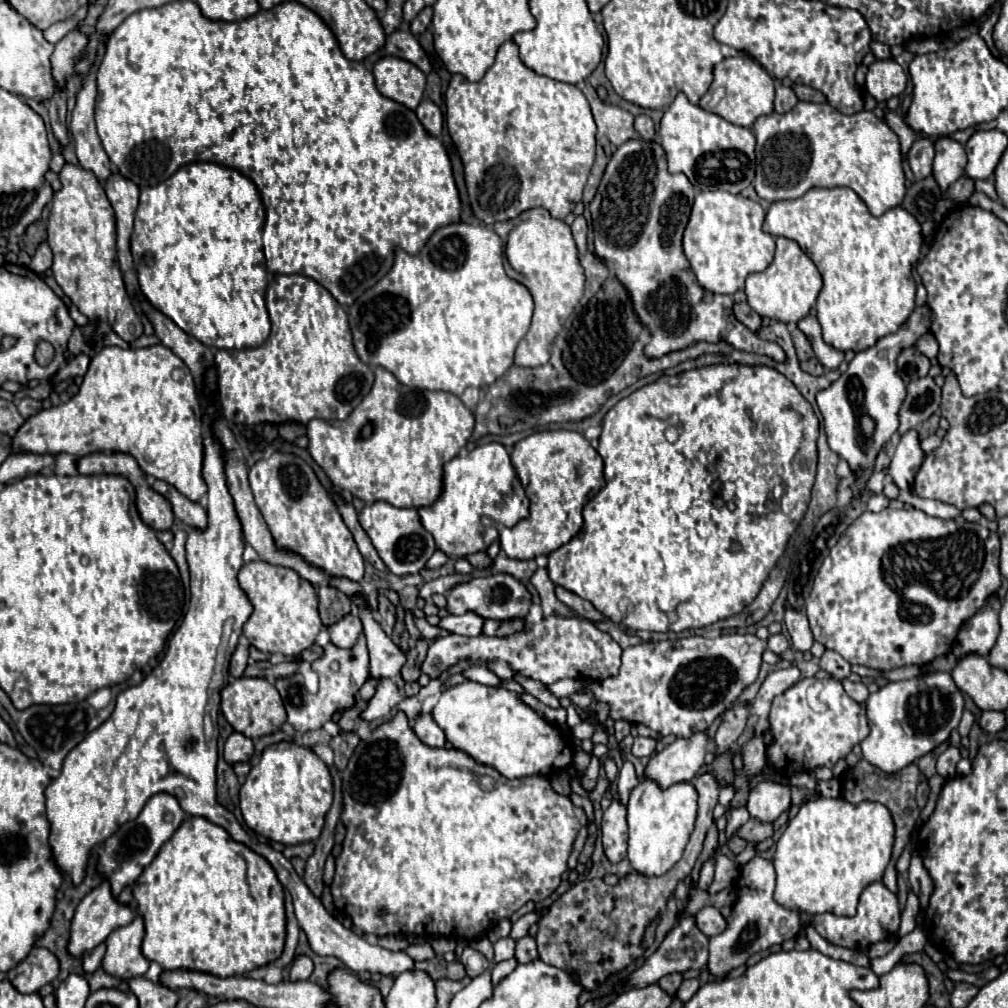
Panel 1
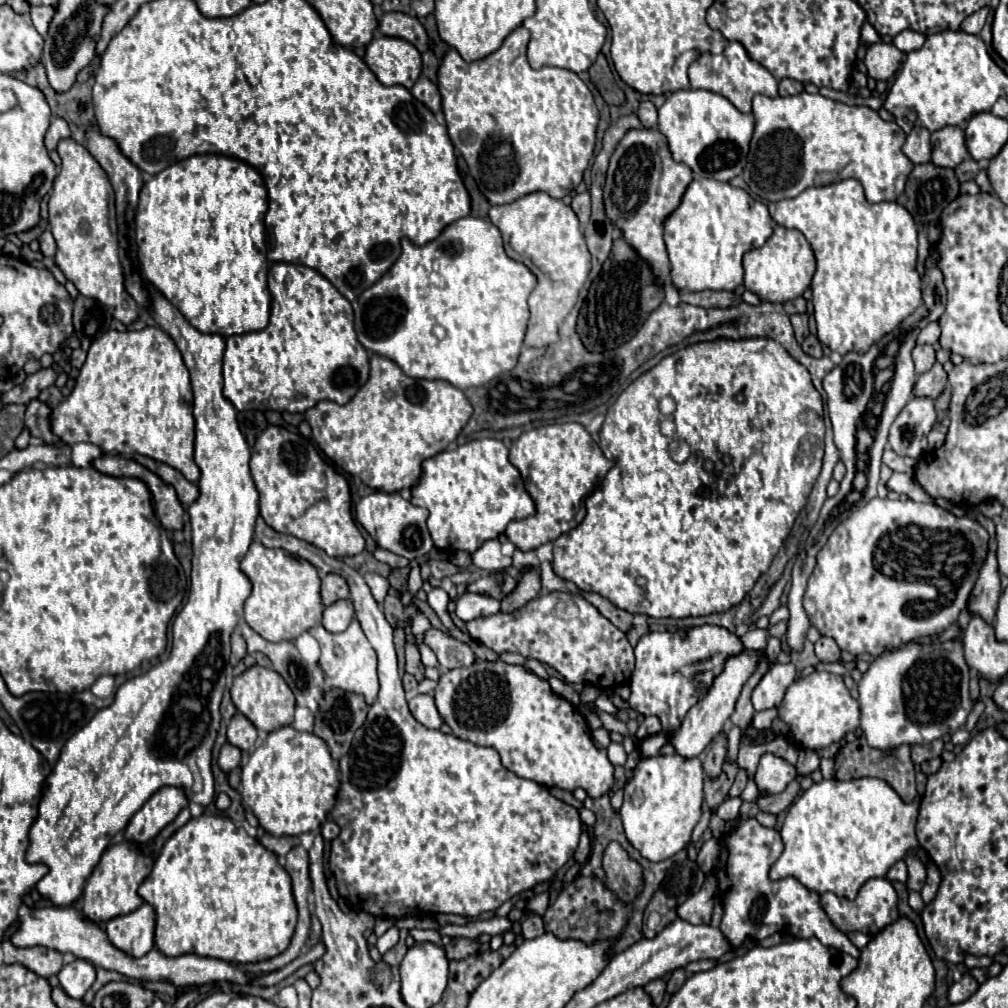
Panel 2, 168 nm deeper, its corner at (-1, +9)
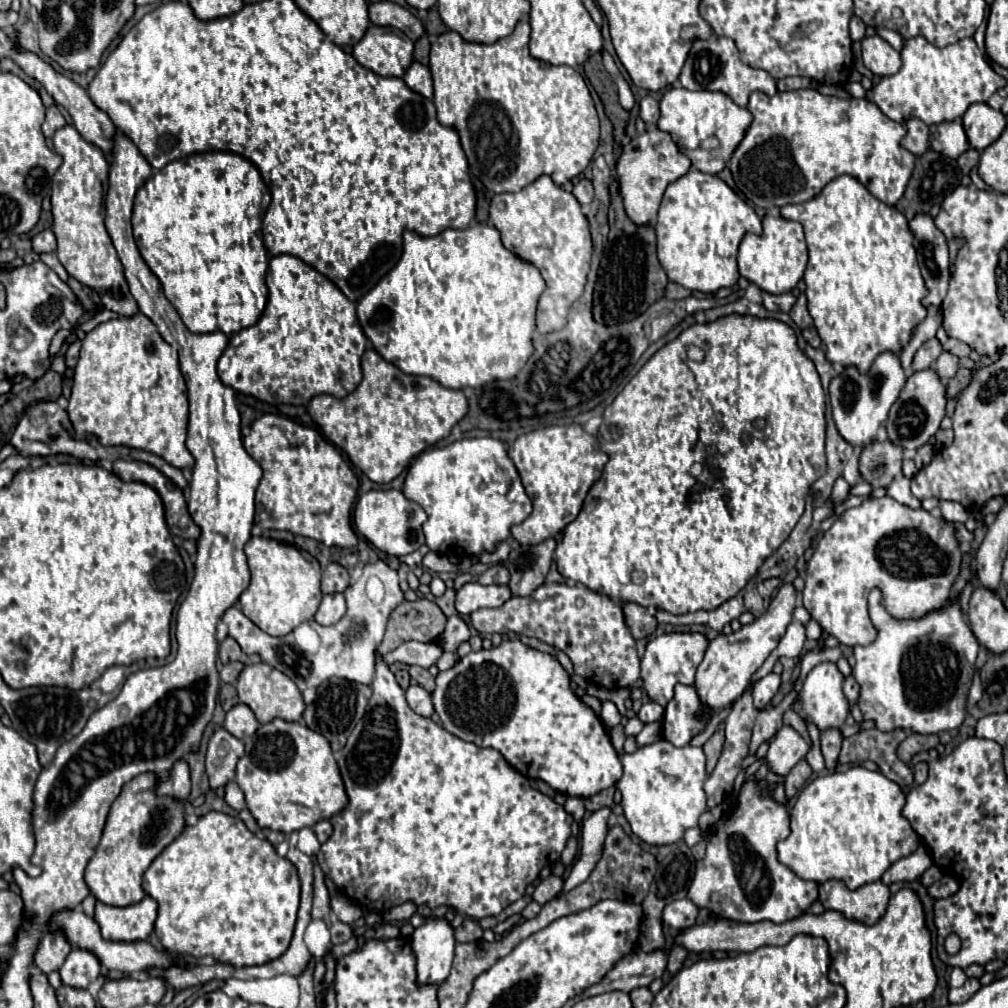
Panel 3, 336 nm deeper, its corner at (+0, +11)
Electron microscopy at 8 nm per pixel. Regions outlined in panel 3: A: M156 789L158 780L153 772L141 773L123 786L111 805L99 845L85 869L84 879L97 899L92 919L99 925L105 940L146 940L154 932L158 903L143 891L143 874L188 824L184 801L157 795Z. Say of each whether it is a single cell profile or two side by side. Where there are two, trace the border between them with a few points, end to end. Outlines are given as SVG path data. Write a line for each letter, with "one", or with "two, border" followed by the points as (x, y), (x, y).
A: two, border (146, 896), (137, 902), (125, 906), (114, 906), (97, 900)

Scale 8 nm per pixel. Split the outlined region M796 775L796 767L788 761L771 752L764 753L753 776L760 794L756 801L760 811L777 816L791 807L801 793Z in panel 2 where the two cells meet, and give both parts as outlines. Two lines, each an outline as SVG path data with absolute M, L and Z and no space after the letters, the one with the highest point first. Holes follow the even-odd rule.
M766 752L760 757L753 780L760 795L771 796L784 792L786 786L795 780L796 775L795 766L771 752Z
M793 780L786 786L786 790L779 795L763 796L757 799L757 807L764 813L778 815L781 811L791 807L791 803L799 796L801 788L798 780Z

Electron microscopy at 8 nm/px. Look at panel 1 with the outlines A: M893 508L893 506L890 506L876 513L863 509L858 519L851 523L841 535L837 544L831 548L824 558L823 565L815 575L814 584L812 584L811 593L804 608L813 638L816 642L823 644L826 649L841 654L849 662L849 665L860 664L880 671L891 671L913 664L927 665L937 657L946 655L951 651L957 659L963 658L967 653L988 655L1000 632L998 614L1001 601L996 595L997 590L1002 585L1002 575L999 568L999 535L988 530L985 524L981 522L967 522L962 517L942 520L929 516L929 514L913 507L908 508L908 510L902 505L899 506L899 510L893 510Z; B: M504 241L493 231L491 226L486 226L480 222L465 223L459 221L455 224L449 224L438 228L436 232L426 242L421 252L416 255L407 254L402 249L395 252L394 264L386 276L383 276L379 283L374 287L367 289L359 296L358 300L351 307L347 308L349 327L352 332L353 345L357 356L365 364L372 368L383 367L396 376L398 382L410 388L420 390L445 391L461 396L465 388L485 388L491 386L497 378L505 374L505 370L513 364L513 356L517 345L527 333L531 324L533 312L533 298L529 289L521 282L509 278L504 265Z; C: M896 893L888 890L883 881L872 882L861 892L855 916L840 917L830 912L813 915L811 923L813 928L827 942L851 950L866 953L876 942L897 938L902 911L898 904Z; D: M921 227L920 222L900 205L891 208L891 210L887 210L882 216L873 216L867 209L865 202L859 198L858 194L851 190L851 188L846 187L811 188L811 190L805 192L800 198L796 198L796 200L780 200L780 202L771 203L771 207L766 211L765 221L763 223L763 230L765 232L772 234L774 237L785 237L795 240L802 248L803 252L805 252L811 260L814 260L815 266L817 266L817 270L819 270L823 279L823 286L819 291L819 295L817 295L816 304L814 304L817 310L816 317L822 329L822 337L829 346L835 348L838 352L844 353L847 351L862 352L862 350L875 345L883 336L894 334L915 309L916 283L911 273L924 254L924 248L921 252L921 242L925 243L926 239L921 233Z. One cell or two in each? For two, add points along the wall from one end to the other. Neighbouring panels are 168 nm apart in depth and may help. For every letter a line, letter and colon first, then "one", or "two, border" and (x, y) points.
A: two, border (995, 594), (990, 595), (984, 604), (960, 626), (951, 647), (952, 650)
B: one
C: one
D: one

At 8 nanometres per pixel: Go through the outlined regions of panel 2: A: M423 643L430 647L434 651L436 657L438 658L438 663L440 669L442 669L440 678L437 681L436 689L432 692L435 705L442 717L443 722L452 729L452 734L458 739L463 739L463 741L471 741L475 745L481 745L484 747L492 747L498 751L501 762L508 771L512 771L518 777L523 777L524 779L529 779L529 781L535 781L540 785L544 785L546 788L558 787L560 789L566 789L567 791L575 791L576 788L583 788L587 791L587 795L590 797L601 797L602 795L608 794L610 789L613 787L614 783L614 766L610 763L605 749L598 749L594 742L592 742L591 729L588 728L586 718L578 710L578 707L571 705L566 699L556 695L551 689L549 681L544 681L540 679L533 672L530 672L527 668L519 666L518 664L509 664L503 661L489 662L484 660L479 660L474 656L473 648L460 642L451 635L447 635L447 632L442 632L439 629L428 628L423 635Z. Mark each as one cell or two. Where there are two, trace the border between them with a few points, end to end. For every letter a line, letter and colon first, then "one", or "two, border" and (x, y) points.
A: two, border (477, 659), (468, 666), (442, 670)

